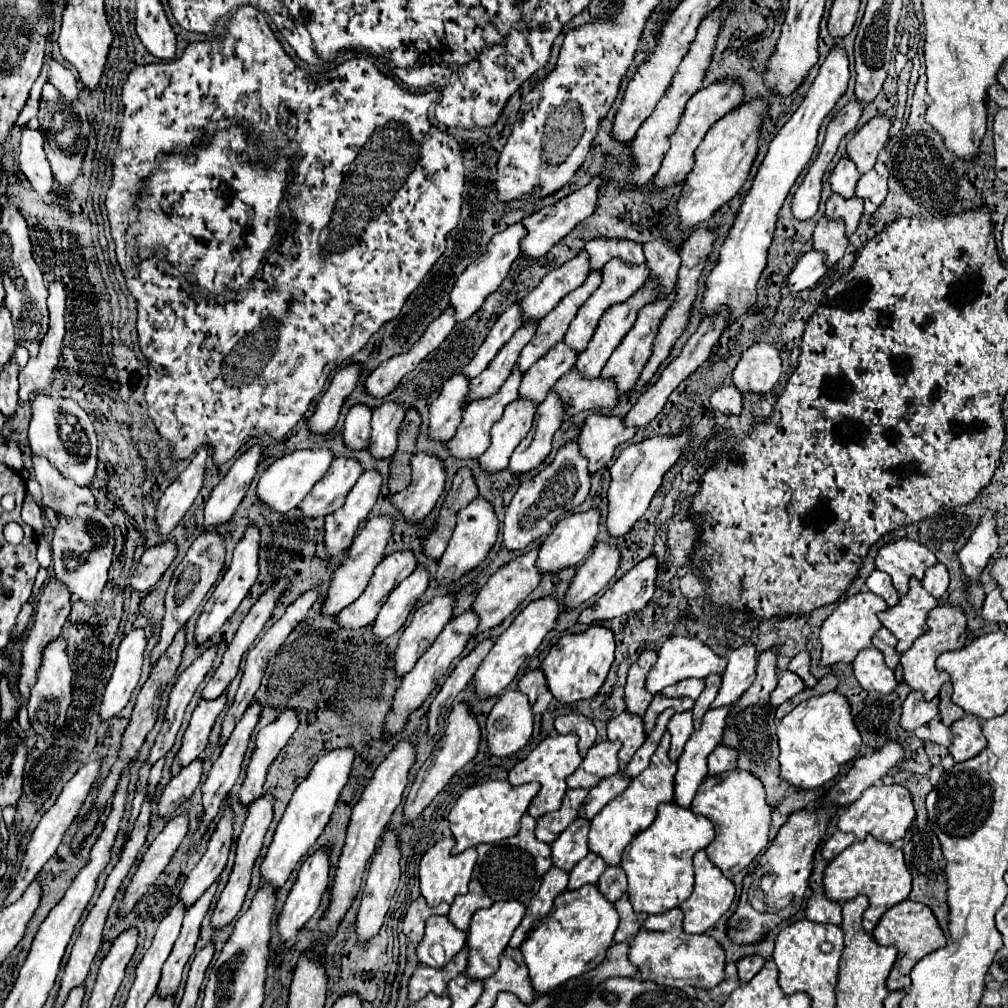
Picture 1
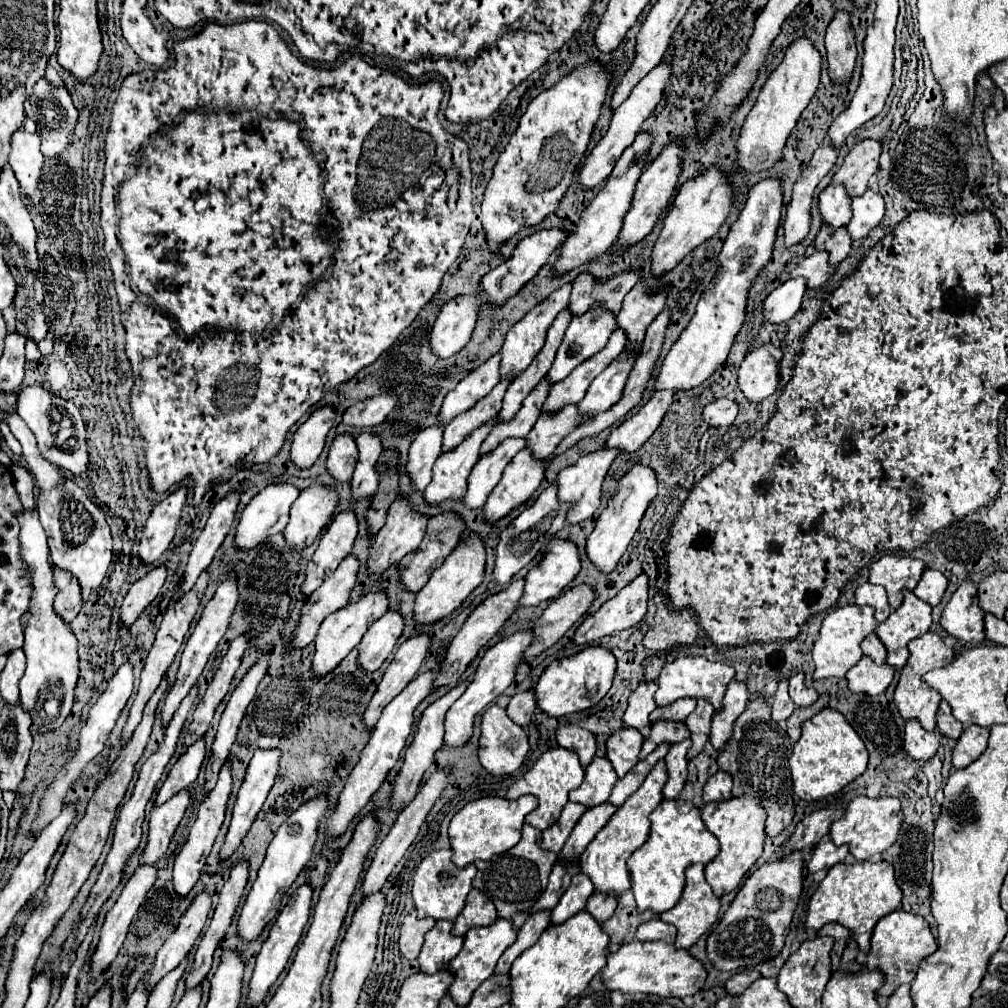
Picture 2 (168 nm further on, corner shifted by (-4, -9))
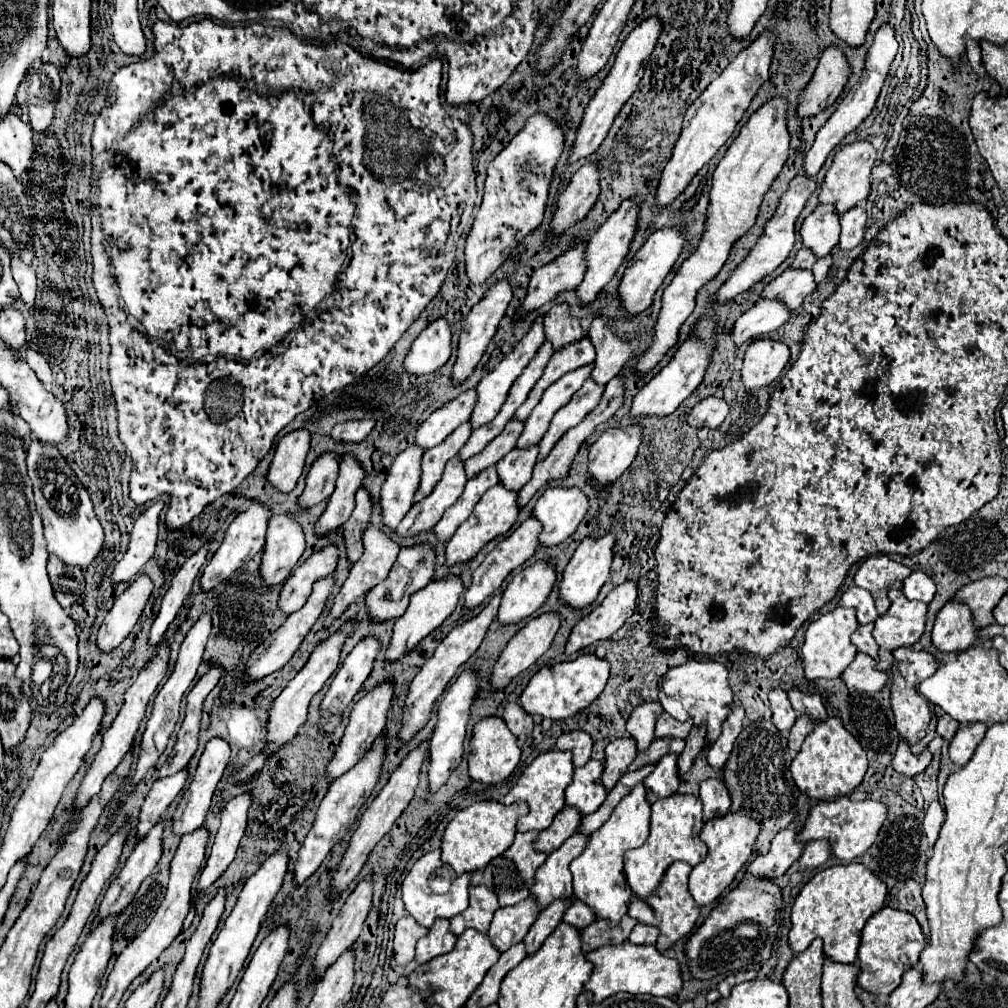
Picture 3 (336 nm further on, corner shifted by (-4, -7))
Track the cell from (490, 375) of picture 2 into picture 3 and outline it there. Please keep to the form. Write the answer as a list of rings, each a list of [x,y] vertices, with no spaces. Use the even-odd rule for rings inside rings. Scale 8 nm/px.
[[[476,389],[462,393],[456,401],[446,403],[438,411],[434,411],[416,431],[416,445],[422,451],[428,451],[440,445],[460,423],[470,419],[470,413],[476,403]]]

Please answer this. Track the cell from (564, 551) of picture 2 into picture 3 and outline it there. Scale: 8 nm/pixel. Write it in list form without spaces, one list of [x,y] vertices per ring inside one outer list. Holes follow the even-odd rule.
[[[550,561],[522,569],[504,589],[496,621],[500,625],[514,625],[530,617],[546,601],[556,581],[558,575]]]

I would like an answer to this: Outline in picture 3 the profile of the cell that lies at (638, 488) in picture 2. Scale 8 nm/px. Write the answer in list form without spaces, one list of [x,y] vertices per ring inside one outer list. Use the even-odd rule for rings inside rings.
[[[608,533],[604,537],[588,537],[578,545],[576,553],[572,555],[572,559],[568,561],[568,565],[562,571],[562,581],[558,581],[558,585],[556,585],[558,599],[562,603],[566,603],[572,609],[582,609],[598,597],[598,591],[604,585],[604,581],[608,579],[608,571],[612,565],[612,547],[614,547],[612,533]]]

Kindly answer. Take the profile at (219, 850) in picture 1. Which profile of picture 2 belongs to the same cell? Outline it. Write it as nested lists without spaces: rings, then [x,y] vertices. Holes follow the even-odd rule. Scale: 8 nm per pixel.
[[[198,891],[198,895],[194,897],[192,905],[188,907],[188,911],[182,915],[180,923],[174,927],[172,935],[164,941],[164,945],[160,947],[158,955],[156,955],[156,965],[152,969],[150,975],[150,989],[168,973],[172,971],[176,965],[180,965],[180,961],[186,957],[186,953],[194,947],[196,939],[202,933],[202,927],[206,923],[206,917],[212,909],[212,897],[208,891]]]

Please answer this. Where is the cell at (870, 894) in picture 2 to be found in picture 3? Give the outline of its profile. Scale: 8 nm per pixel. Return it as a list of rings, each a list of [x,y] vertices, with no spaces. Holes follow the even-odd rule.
[[[848,863],[848,865],[832,865],[826,867],[824,871],[816,873],[798,893],[794,905],[792,905],[792,913],[790,913],[790,933],[788,933],[788,945],[794,953],[802,953],[816,937],[820,937],[824,941],[824,953],[828,959],[836,961],[836,963],[856,963],[856,953],[858,953],[858,945],[860,945],[860,933],[862,927],[866,925],[866,921],[884,907],[884,899],[886,899],[886,887],[884,883],[866,867],[862,867],[862,863]]]

